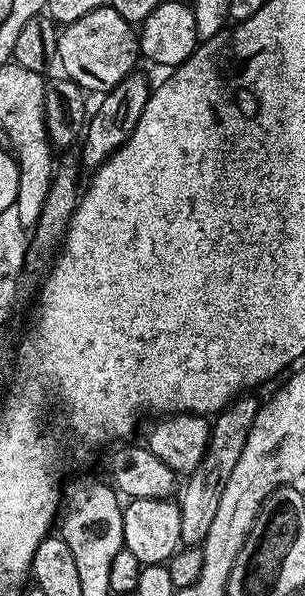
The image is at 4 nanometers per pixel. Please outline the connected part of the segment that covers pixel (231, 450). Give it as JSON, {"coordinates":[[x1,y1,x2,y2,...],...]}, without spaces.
{"coordinates":[[240,396,230,402,225,409,214,415,211,422,211,435,205,456,193,473,186,475,184,484,177,494,179,511,181,512,181,543,187,548,202,547,205,536,209,536,209,527,221,505,221,495,225,493,225,480,233,473,237,459,241,456,241,448,245,448,245,440,249,440,249,428,253,428,253,420,261,405,255,396]]}

